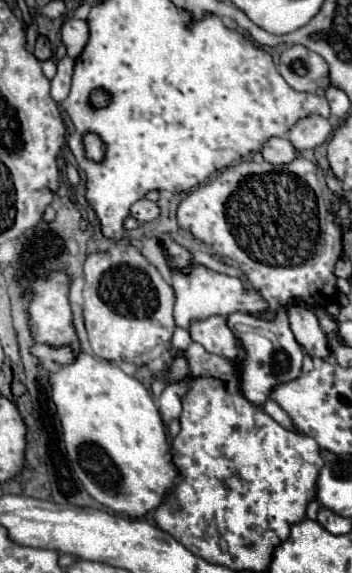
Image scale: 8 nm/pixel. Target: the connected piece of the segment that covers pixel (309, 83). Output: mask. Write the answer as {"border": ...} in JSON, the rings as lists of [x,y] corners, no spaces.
{"border":[[[289,45],[281,53],[279,73],[297,91],[315,93],[315,89],[329,85],[329,67],[325,59],[303,45]]]}

